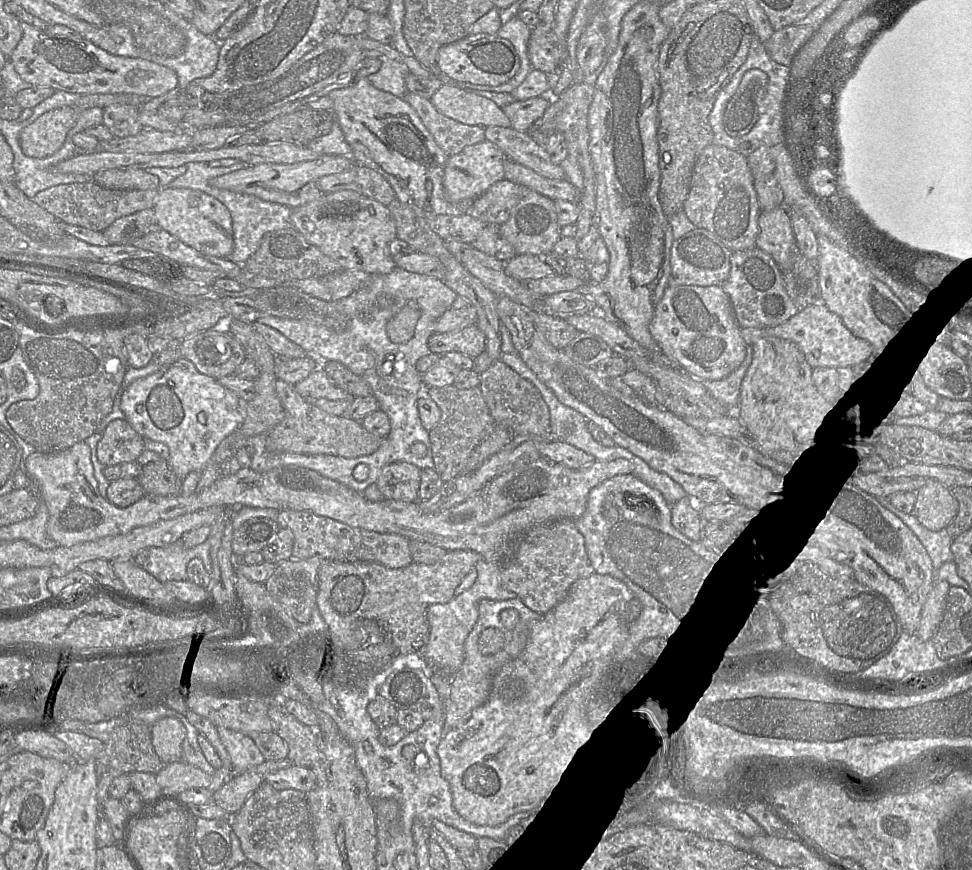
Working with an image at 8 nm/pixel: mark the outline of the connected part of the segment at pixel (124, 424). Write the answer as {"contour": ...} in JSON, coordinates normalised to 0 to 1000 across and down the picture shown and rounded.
{"contour":[[[119,482],[108,493],[100,511],[100,525],[108,537],[118,536],[141,530],[148,517],[148,503],[130,482]]]}

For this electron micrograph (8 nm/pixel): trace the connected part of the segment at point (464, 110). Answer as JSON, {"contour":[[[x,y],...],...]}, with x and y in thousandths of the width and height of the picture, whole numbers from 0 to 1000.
{"contour":[[[455,97],[441,115],[456,132],[480,144],[526,146],[515,123],[480,101]]]}

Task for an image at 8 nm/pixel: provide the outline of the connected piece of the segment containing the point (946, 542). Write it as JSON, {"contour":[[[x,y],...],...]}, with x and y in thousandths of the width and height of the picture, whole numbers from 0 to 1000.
{"contour":[[[904,570],[902,575],[909,584],[925,594],[940,611],[953,630],[962,656],[972,646],[981,644],[981,638],[978,633],[980,617],[975,613],[974,608],[958,610],[950,605],[939,590],[932,591],[922,584],[917,578],[915,571]]]}

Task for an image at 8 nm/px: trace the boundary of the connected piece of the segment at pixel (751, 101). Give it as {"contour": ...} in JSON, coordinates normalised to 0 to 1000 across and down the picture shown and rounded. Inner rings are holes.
{"contour":[[[771,79],[766,83],[745,128],[744,146],[750,156],[764,156],[774,148],[789,95],[790,87],[786,82]]]}

